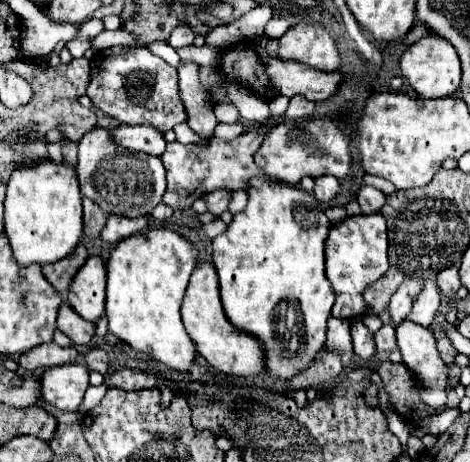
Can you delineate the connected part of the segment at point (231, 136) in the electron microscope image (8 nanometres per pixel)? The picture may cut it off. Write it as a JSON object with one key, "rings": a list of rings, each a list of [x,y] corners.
{"rings":[[[237,122],[237,124],[217,124],[217,128],[215,128],[215,136],[221,138],[221,140],[235,140],[241,134],[243,134],[241,122]]]}

